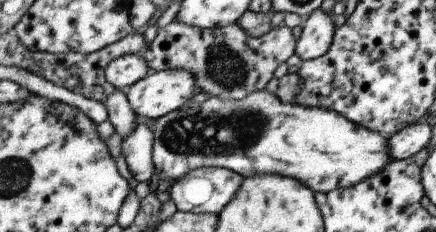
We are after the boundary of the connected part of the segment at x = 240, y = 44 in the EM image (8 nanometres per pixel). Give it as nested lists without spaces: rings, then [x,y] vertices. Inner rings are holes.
[[[174,19],[167,26],[158,29],[157,38],[150,44],[150,47],[141,54],[147,59],[152,72],[167,69],[187,69],[196,74],[199,88],[201,88],[203,92],[208,93],[210,97],[220,96],[222,99],[242,99],[246,96],[249,96],[249,94],[253,94],[254,92],[261,90],[265,91],[269,81],[273,78],[273,76],[275,76],[275,70],[277,70],[277,68],[279,68],[283,62],[286,63],[287,60],[293,56],[293,54],[296,54],[297,45],[298,40],[295,40],[295,36],[293,36],[291,28],[288,28],[282,24],[275,27],[274,29],[271,29],[267,34],[264,34],[263,36],[254,37],[251,36],[238,22],[224,27],[200,29],[199,27],[192,27]]]

